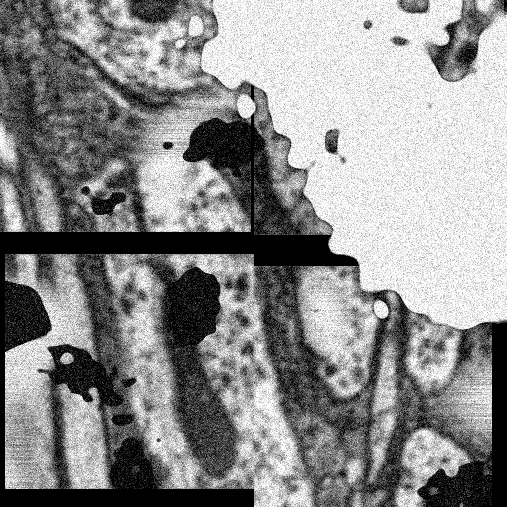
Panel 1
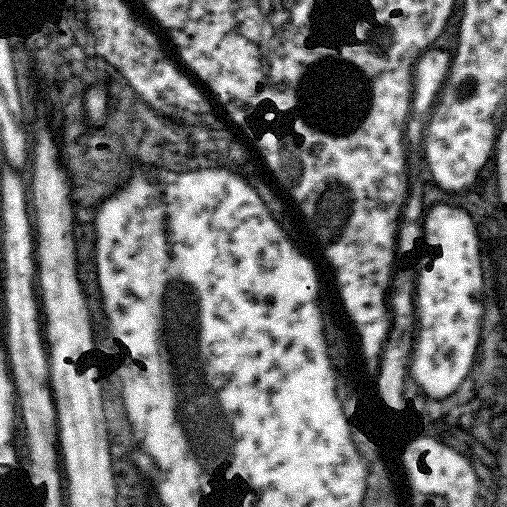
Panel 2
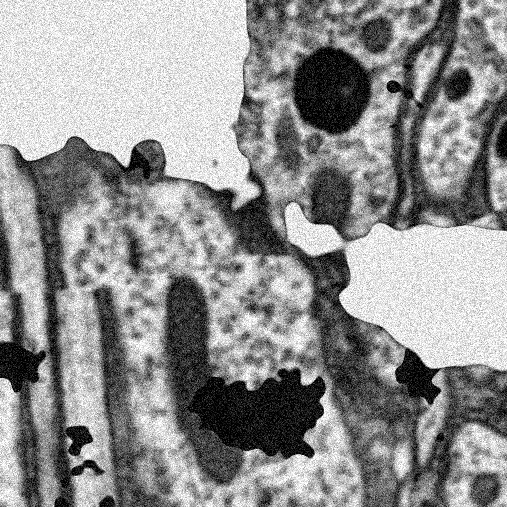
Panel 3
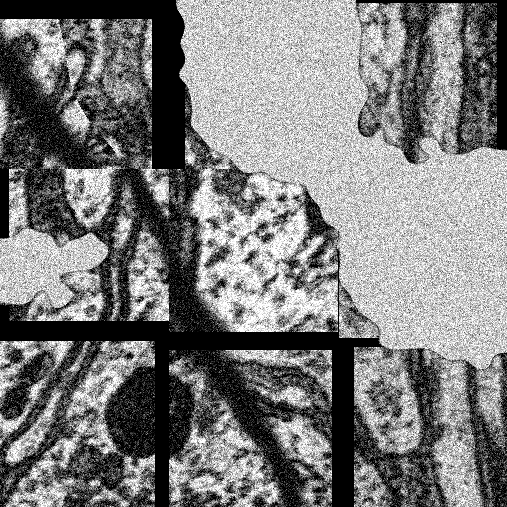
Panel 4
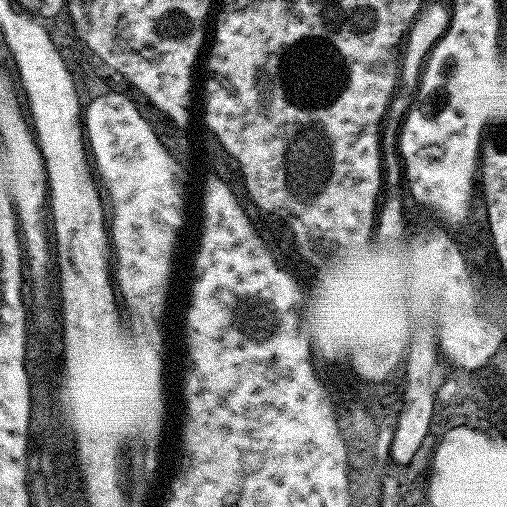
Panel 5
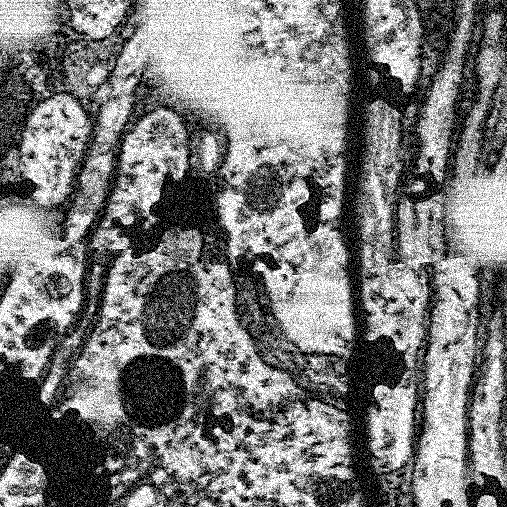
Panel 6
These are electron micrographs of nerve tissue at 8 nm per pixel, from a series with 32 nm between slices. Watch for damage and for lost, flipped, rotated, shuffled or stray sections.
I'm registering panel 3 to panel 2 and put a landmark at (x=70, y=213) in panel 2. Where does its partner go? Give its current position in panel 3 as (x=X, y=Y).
(x=36, y=223)

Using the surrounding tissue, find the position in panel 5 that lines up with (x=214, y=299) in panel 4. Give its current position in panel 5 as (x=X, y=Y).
(x=220, y=210)

